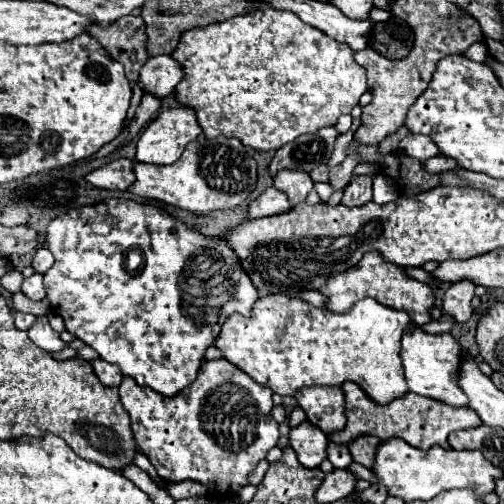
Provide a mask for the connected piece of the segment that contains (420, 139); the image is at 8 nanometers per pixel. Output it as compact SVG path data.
M409 134L401 140L399 144L401 152L407 152L411 158L417 158L421 162L425 162L427 158L433 158L439 154L439 148L435 142L431 142L431 138L427 136L419 136L419 134Z

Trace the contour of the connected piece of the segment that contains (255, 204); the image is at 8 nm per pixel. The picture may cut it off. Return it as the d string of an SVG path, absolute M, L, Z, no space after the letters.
M269 186L267 190L261 192L261 196L257 200L251 202L249 216L265 218L265 216L275 216L275 214L285 214L289 210L291 210L291 204L287 200L287 194L283 194L275 186Z

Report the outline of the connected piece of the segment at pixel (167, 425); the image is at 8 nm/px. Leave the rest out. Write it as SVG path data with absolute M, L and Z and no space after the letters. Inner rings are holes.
M225 358L203 362L195 382L173 398L139 386L127 376L119 384L119 396L131 416L139 450L167 482L197 480L215 494L231 490L235 498L247 486L249 472L279 438L279 424L271 416L273 392Z

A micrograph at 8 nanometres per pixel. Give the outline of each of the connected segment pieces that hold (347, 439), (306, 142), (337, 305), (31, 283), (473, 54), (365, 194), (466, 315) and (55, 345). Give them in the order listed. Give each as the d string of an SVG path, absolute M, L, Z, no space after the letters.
M345 382L341 386L341 390L345 394L347 424L343 430L339 430L339 434L329 436L331 442L335 442L335 444L351 444L355 438L369 434L369 436L377 436L383 442L387 442L389 438L401 438L419 450L429 450L435 444L439 444L441 448L447 448L449 432L481 424L479 416L471 408L453 408L453 406L447 406L445 402L425 398L425 396L419 396L413 392L405 394L403 398L399 398L387 406L379 406L379 404L371 402L371 398L367 398L367 394L363 394L363 390L359 390L359 386L355 386L353 382Z
M327 126L317 130L315 134L295 138L275 152L269 174L273 176L275 172L279 172L279 168L303 168L305 172L309 172L315 166L327 164L337 136L339 132L335 130L335 126Z
M365 254L353 266L353 270L347 270L347 272L341 272L341 274L327 278L327 282L319 288L319 292L325 296L325 308L331 312L347 312L357 300L375 298L383 306L411 314L413 322L419 326L427 324L431 320L429 310L433 308L433 302L435 302L429 284L423 284L423 282L409 278L403 272L403 268L391 266L391 262L383 262L383 256L379 256L379 254Z
M33 274L29 278L23 280L21 284L21 292L31 298L31 300L43 300L45 298L45 288L43 288L43 276L41 274Z
M476 42L465 52L465 56L475 62L484 62L489 53L485 43Z
M363 176L353 178L351 184L349 184L349 186L345 188L345 192L343 192L341 204L347 206L347 208L365 206L365 204L371 202L371 198L373 198L371 184L373 184L373 178L363 178Z
M457 282L453 284L445 296L443 296L443 312L453 316L455 322L467 322L473 314L471 310L471 298L473 298L475 286L471 282Z
M39 316L27 332L29 332L29 338L31 338L39 348L43 348L43 350L47 350L47 352L57 352L57 350L61 350L61 348L67 346L67 344L59 338L59 334L49 326L47 316Z

